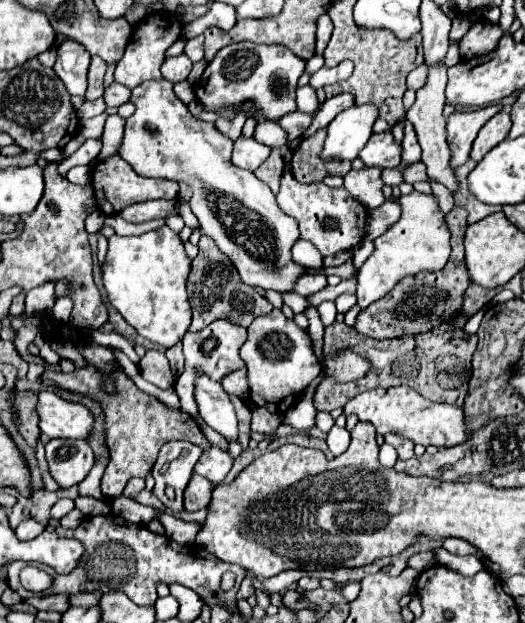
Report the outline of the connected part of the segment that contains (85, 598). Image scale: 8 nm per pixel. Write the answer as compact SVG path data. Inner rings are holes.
M79 593L79 595L73 595L71 597L71 607L79 607L79 605L83 605L83 607L91 607L91 605L97 605L99 603L99 599L101 599L101 595L99 593Z

